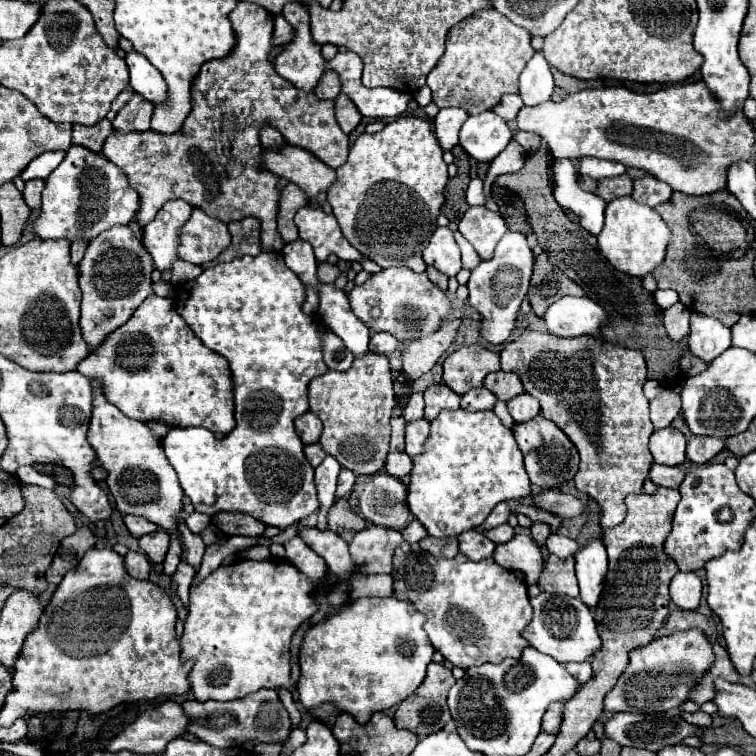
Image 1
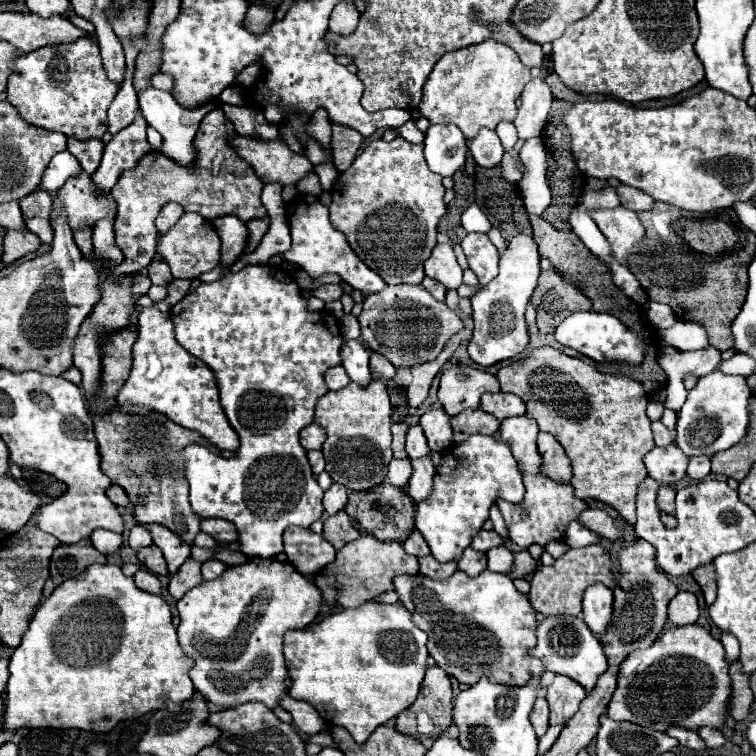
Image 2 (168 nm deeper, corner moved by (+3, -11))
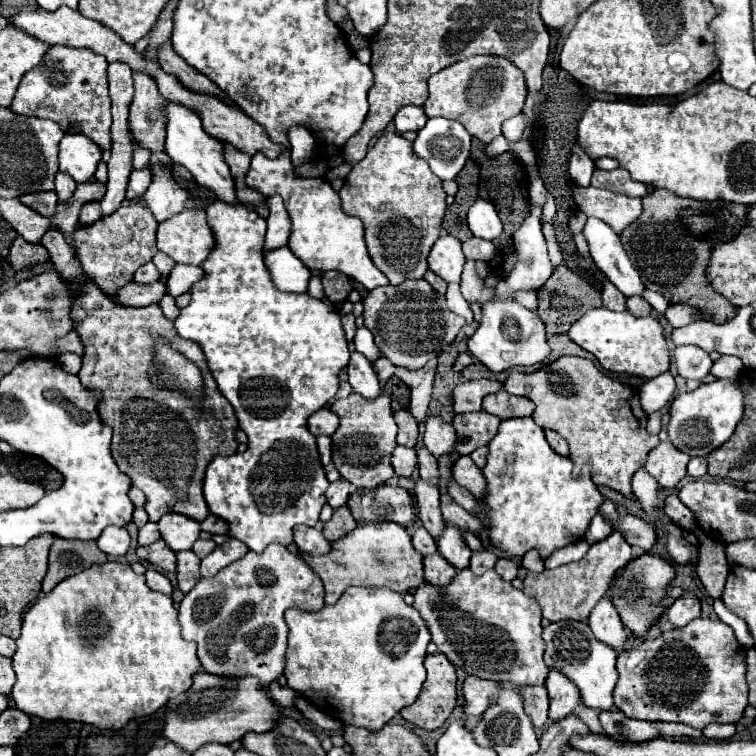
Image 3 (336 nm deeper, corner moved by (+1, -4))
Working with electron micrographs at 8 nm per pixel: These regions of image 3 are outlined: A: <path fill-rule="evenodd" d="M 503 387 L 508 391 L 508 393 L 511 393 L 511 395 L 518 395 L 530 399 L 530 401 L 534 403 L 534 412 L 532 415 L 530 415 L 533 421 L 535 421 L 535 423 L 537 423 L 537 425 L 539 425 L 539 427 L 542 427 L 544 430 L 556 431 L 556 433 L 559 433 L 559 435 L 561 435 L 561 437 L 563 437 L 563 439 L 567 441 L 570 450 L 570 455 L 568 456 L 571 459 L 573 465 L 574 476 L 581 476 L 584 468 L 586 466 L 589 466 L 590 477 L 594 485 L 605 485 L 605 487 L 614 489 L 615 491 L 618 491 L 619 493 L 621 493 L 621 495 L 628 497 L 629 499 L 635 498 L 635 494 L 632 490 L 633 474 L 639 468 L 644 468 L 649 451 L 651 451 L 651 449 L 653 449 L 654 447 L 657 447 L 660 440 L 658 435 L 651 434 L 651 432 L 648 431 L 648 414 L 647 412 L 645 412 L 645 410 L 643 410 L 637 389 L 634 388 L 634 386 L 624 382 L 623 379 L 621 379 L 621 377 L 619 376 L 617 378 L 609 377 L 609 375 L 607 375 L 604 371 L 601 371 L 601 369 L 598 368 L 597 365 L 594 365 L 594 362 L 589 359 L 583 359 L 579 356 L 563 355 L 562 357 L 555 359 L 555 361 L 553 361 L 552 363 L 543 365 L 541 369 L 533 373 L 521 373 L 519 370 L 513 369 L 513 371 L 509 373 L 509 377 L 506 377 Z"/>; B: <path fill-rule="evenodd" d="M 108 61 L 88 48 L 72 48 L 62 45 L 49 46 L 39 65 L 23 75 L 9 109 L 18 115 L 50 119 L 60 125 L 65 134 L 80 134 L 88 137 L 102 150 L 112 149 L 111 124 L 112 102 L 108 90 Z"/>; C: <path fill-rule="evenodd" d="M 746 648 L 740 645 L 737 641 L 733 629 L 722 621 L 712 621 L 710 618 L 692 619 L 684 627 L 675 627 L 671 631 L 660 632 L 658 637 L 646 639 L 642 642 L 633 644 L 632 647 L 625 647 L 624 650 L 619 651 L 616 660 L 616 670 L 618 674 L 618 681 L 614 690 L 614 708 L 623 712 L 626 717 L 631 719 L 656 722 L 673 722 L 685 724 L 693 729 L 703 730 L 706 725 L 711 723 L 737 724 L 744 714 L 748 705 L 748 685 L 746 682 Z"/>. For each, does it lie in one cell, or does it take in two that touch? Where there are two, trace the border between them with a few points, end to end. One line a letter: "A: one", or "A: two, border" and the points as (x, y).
A: one
B: one
C: one

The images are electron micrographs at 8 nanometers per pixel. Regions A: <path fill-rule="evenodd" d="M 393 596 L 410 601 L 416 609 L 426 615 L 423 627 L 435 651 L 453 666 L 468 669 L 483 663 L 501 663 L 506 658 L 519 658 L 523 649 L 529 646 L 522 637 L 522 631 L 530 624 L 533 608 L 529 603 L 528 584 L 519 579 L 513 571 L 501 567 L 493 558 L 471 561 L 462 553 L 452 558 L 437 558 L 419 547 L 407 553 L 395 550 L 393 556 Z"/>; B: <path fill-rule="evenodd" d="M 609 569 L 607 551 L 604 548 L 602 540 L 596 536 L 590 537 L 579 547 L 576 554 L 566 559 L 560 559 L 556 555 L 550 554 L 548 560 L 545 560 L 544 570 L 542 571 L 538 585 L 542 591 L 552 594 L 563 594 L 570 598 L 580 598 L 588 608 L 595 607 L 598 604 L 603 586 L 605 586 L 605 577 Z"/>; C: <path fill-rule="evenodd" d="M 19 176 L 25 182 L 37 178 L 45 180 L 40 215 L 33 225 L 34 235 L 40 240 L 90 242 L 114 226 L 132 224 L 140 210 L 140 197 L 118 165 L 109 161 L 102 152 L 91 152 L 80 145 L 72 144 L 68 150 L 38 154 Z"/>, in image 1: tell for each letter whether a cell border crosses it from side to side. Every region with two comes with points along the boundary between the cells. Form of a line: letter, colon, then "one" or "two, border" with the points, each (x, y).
A: one
B: two, border (574, 556), (574, 574), (578, 583), (579, 597)
C: two, border (65, 150), (63, 158), (44, 179)

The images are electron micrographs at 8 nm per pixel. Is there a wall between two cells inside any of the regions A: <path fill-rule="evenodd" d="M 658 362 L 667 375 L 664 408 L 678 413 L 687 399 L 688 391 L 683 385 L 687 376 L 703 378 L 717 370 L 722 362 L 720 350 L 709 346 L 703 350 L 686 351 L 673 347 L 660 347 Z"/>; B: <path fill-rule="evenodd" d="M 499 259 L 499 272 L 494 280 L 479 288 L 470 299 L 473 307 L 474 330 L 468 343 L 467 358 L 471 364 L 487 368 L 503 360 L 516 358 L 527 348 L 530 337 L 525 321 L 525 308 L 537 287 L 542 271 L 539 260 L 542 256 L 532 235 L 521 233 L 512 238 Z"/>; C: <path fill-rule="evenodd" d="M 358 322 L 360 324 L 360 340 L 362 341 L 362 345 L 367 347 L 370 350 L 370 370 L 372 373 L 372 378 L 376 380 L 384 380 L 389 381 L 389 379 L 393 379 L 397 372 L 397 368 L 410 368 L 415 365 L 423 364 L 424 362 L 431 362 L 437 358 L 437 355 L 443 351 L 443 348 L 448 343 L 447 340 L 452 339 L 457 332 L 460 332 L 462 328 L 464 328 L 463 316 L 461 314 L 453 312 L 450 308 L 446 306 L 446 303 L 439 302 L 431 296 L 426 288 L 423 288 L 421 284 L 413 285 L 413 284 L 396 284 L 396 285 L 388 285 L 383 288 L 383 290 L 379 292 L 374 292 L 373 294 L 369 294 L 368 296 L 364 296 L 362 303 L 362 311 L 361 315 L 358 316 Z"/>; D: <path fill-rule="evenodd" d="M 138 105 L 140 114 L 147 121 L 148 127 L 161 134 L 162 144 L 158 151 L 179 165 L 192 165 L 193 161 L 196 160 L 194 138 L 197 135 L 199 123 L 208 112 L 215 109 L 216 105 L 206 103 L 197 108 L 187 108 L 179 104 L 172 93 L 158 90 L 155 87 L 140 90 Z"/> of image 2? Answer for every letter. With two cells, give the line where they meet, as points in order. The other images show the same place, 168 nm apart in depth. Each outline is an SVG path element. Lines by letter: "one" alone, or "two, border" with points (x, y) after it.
A: one
B: one
C: two, border (371, 352), (377, 351), (381, 353), (396, 368)
D: one

